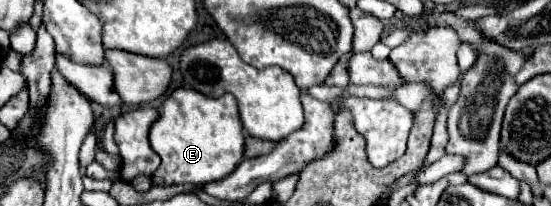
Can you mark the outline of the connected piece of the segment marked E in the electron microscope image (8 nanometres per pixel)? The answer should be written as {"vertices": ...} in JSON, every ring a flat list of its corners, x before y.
{"vertices":[[174,89,162,103,160,117,150,127,150,145,162,159,160,169,152,177,154,185,204,185,228,177,242,159,244,147,244,131,234,95,206,97,192,89]]}

